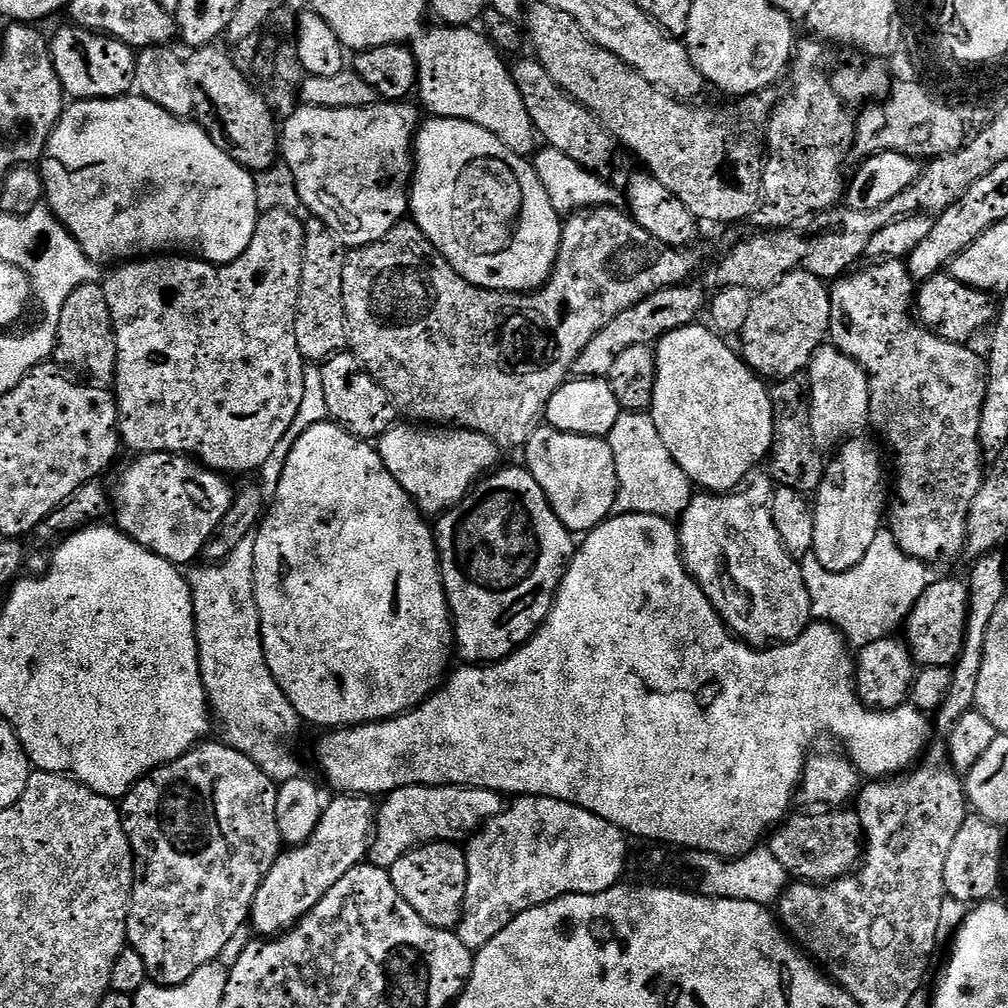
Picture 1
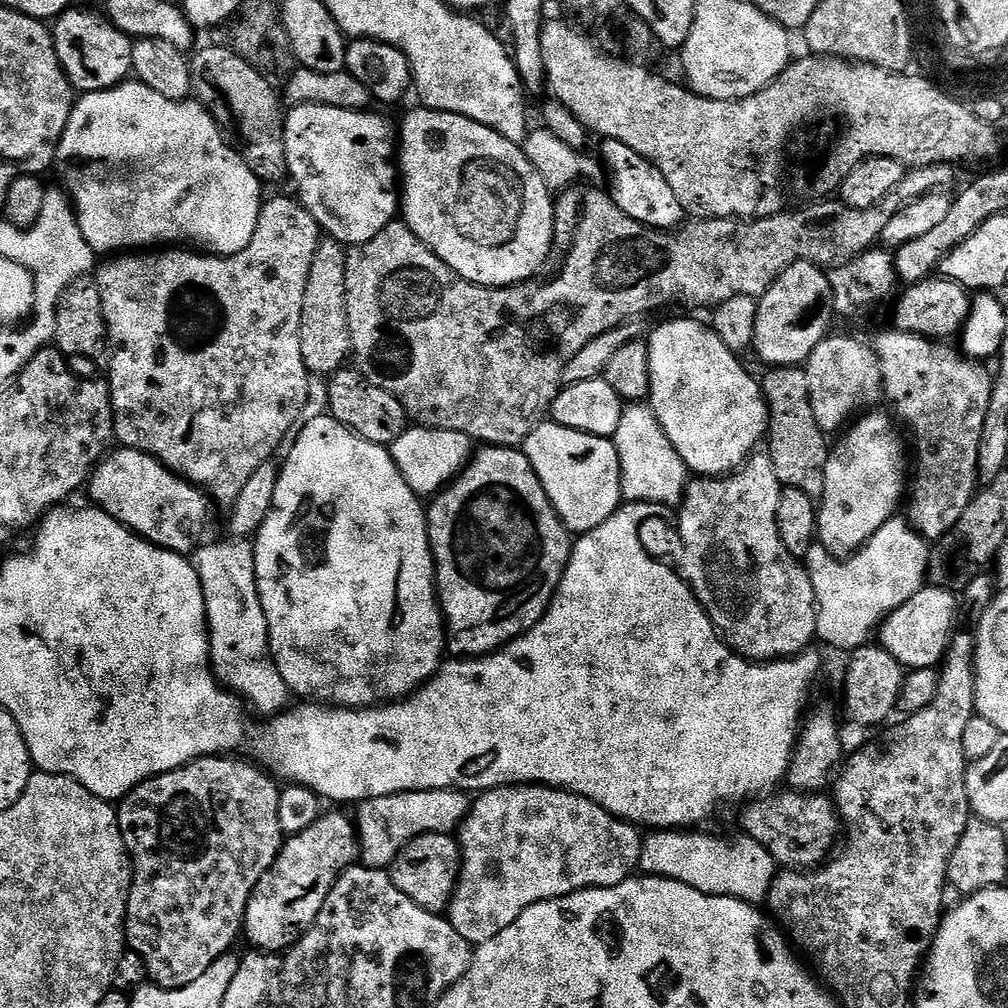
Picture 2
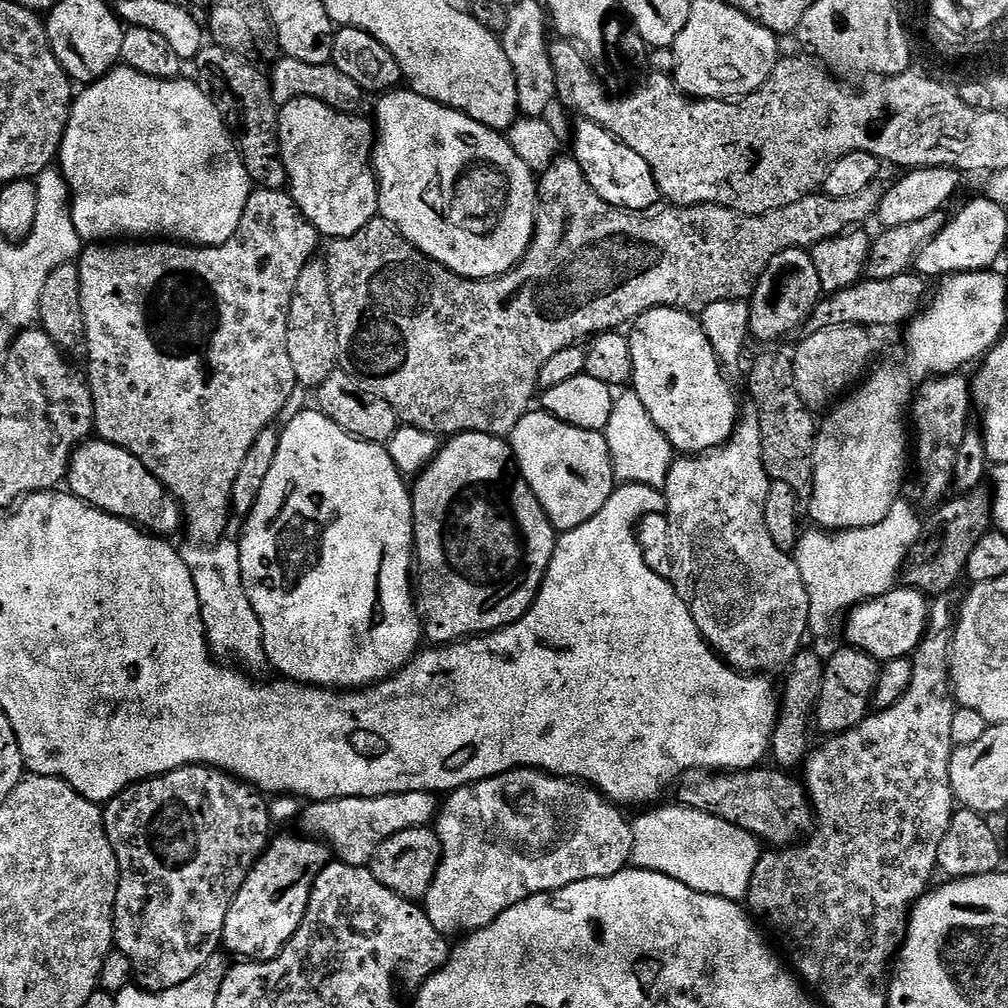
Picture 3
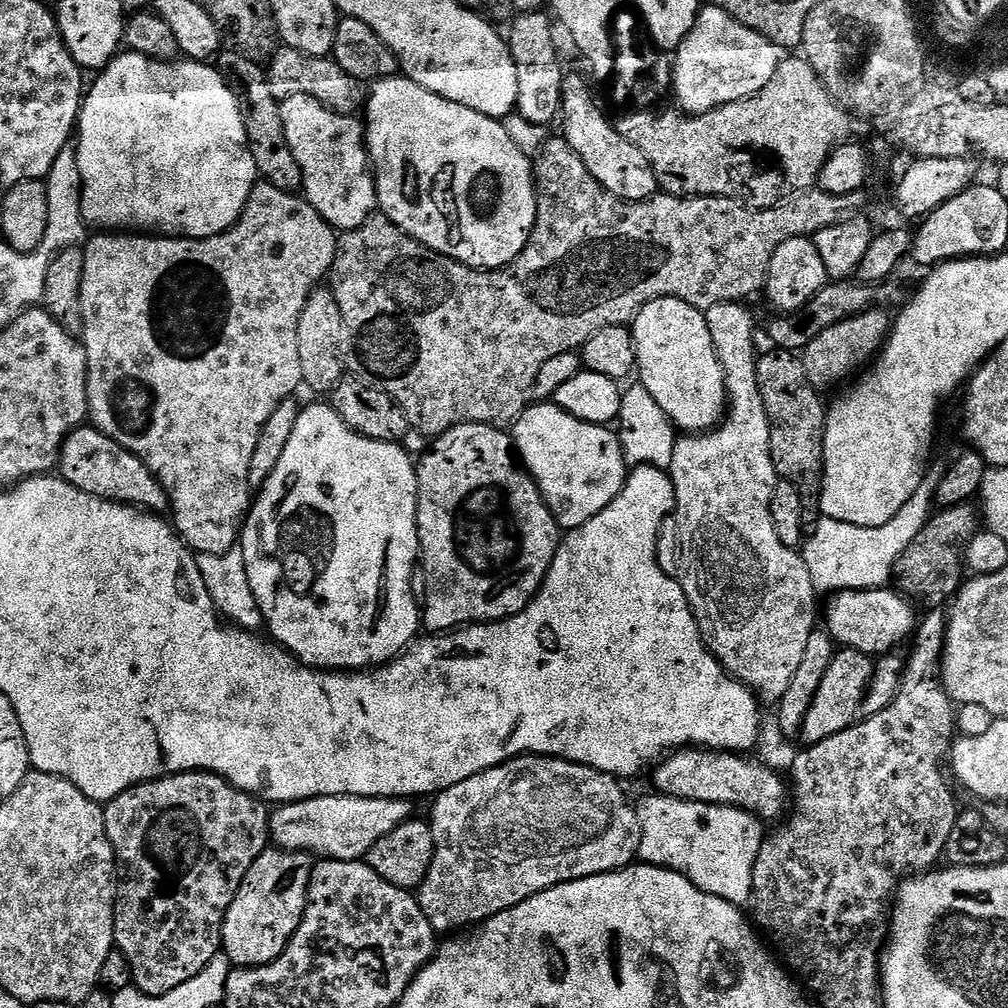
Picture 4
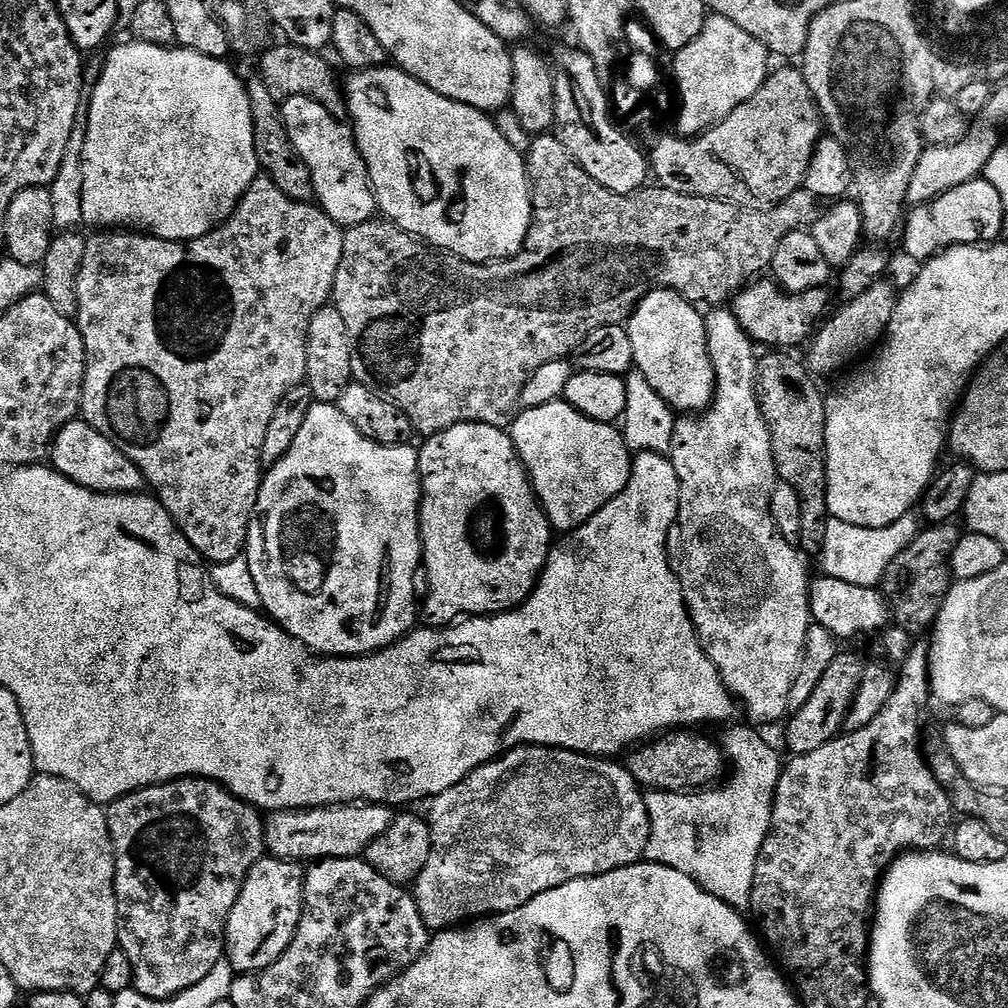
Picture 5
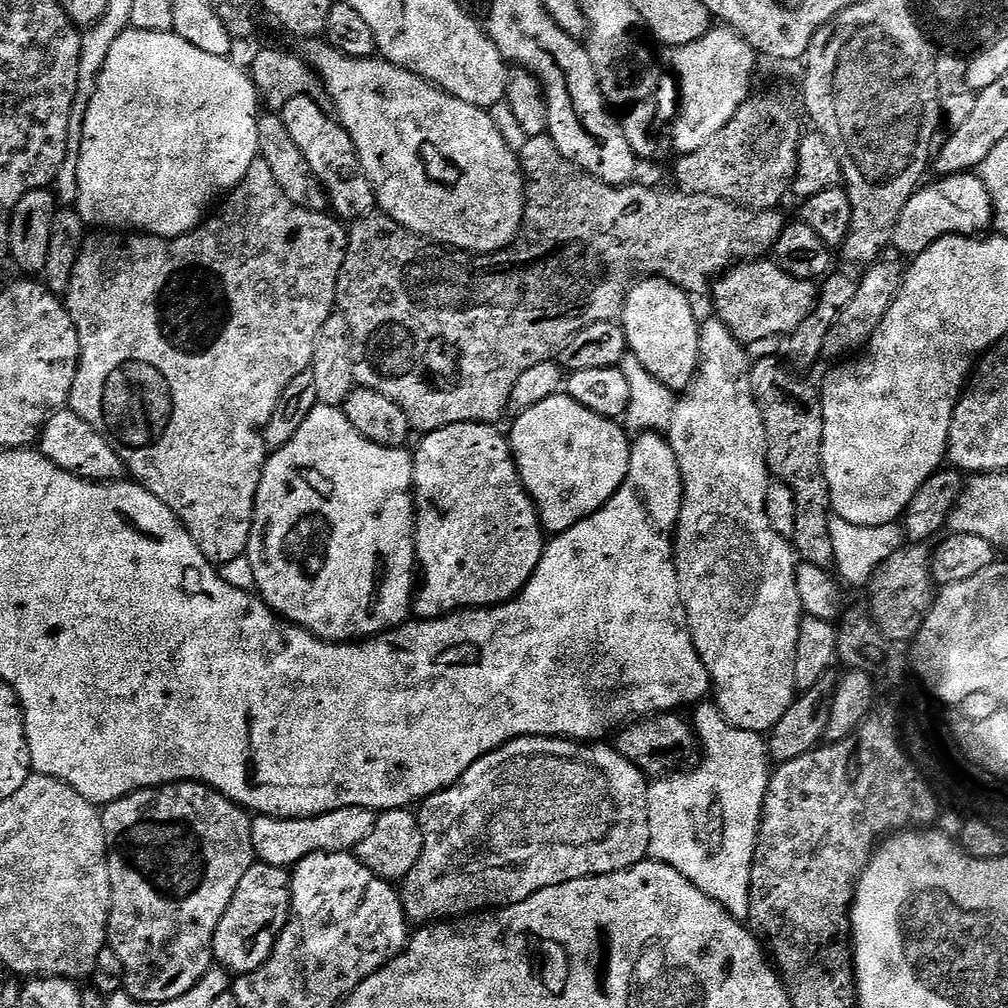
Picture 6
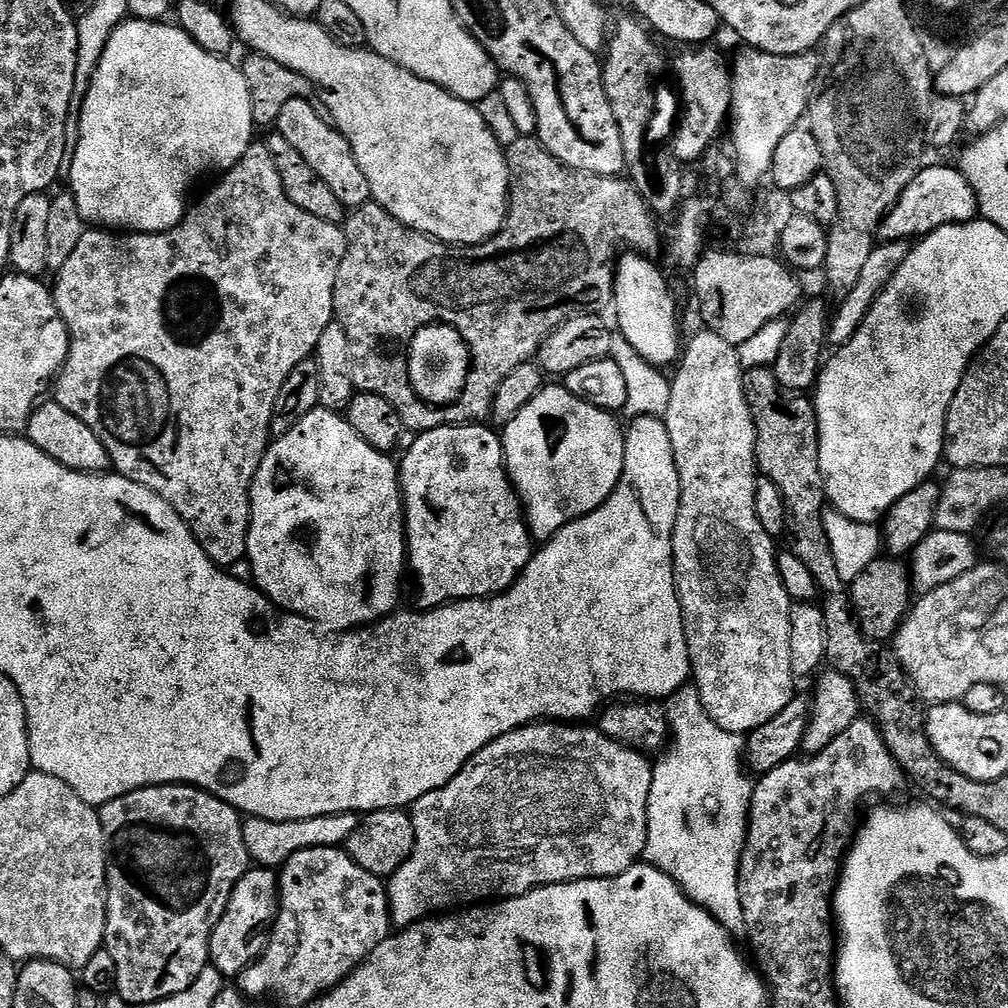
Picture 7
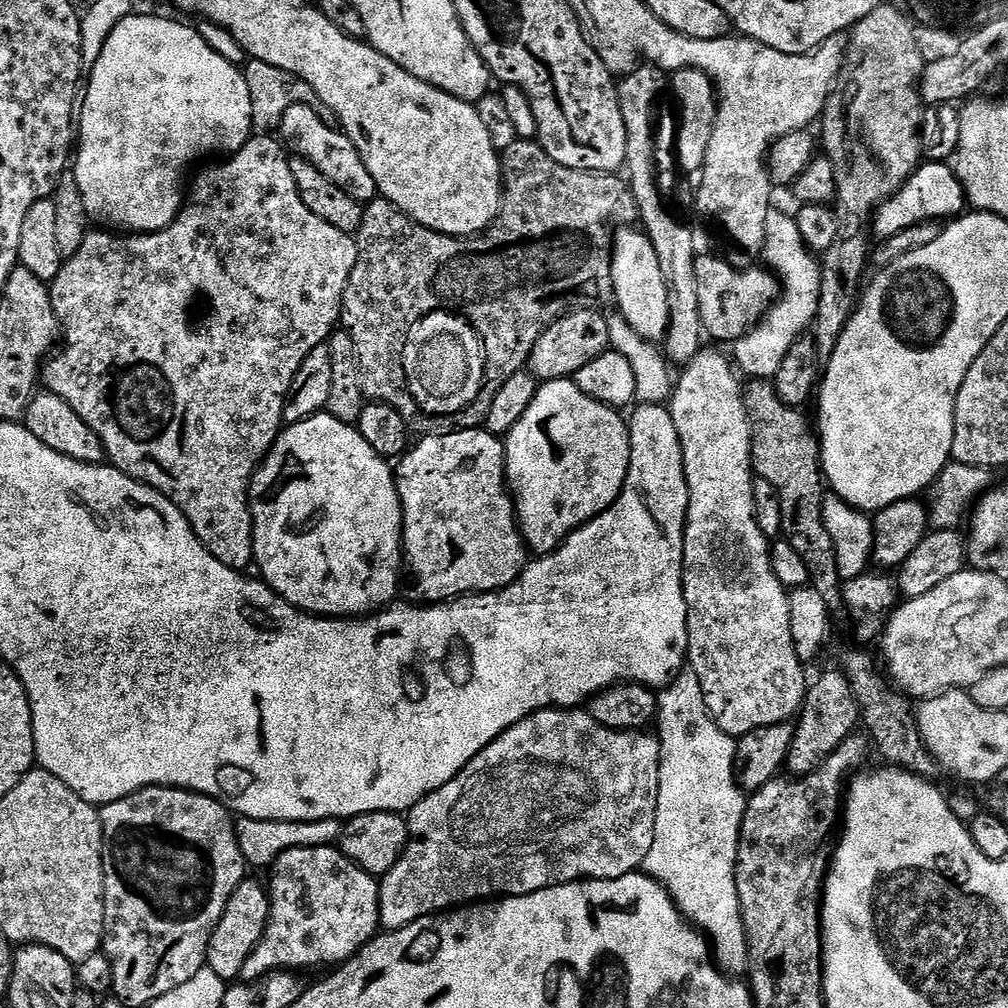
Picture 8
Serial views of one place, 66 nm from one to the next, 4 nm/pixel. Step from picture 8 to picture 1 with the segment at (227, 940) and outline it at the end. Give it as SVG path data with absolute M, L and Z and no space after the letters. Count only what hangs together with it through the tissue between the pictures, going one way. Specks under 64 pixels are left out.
M336 794L329 804L327 801L314 834L310 834L305 844L281 851L262 886L258 886L252 903L251 927L256 927L261 932L257 933L264 938L275 938L296 927L339 880L368 860L377 811L377 805L369 797L359 794Z

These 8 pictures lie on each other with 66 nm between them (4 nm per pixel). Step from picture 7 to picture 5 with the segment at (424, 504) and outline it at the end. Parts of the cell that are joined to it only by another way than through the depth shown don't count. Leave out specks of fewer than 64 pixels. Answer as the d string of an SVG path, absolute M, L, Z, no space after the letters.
M456 424L452 428L447 428L445 432L439 432L437 436L427 437L423 441L424 445L419 445L418 455L420 457L420 479L422 481L422 491L420 493L420 551L422 553L422 572L428 575L428 593L422 596L422 620L429 628L447 628L457 618L472 616L496 616L500 612L511 612L513 608L519 608L520 605L528 601L528 596L536 588L536 582L544 571L544 564L548 561L548 554L554 547L554 529L548 522L548 517L544 515L544 510L540 506L540 501L536 498L536 492L532 489L532 481L528 479L528 474L524 470L524 463L520 461L520 456L516 453L516 447L512 441L511 435L505 429L495 428L489 424Z

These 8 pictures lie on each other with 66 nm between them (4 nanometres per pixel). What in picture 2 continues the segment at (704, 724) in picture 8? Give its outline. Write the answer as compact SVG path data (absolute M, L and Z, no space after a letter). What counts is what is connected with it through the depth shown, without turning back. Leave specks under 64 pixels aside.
M656 830L645 835L639 867L653 876L681 880L711 896L732 896L759 905L767 897L768 885L778 871L772 855L750 835L739 834L733 840L723 840L700 831L704 830Z

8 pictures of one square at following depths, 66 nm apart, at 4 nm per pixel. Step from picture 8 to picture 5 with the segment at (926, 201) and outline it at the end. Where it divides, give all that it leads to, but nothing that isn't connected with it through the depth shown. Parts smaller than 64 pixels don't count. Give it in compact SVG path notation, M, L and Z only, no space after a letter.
M977 178L955 186L934 198L928 204L917 204L907 213L902 224L904 252L912 260L927 262L946 248L956 244L987 246L1001 239L1006 209L998 198L998 190L989 180Z

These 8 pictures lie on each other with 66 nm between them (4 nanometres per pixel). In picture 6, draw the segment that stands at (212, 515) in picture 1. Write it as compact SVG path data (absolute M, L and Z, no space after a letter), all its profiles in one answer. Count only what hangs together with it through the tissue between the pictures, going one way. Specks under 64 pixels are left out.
M70 410L56 412L46 422L40 432L38 450L50 462L54 462L54 466L96 484L115 484L123 481L126 476L122 458L118 458L110 442L106 442L106 438L102 438L102 434L98 434L90 422L82 422L82 418Z

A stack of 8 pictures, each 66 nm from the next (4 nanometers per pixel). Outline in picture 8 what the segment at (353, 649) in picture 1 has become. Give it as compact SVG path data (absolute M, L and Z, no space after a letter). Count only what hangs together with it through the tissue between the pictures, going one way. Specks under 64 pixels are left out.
M317 414L297 424L287 425L272 444L264 463L252 475L248 502L252 510L252 555L255 567L260 567L259 579L274 589L288 604L294 605L302 612L311 612L313 616L359 618L387 608L397 599L396 587L399 586L400 580L402 584L404 512L400 508L394 468L374 450L374 446L370 446L370 442L366 442L366 438L362 438L360 431L353 425L338 422L338 418L327 414Z

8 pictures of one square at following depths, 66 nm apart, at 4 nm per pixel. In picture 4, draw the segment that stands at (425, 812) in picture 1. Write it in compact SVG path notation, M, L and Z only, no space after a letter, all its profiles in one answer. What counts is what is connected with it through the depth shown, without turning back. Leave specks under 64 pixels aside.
M323 796L299 800L293 804L281 804L269 815L268 835L275 847L284 848L288 852L306 852L313 857L329 860L363 861L378 838L386 838L390 830L413 819L412 804L413 801L408 798L391 800L381 796Z

